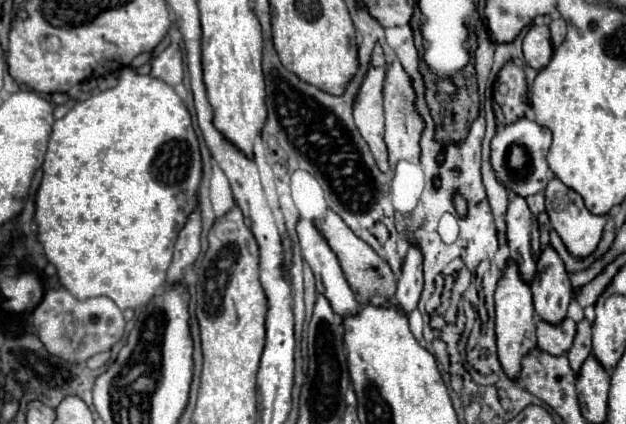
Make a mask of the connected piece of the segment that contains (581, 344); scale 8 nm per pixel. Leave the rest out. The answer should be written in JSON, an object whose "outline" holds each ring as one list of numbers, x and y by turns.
{"outline":[[584,317,582,321,578,321,578,331,574,337,574,343,568,351,568,359,570,359,570,367,574,371,580,371,584,359,592,353,592,343,590,343,590,333,592,333,592,325,588,323,588,319]]}

